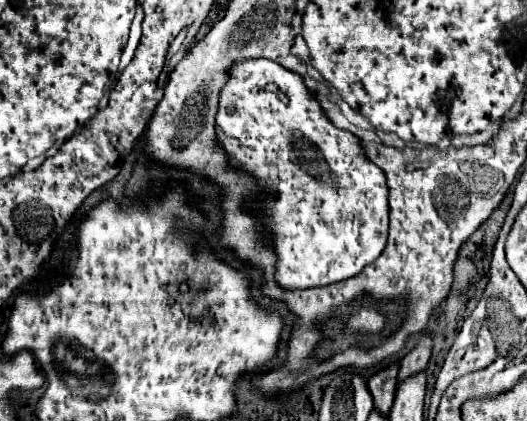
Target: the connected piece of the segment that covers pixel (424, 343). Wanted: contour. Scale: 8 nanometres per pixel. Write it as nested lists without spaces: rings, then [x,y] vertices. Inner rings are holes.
[[[428,334],[422,336],[420,344],[400,362],[398,382],[404,382],[406,378],[410,378],[410,376],[426,370],[426,364],[428,364],[428,358],[430,358],[430,344],[432,342],[428,342]]]

